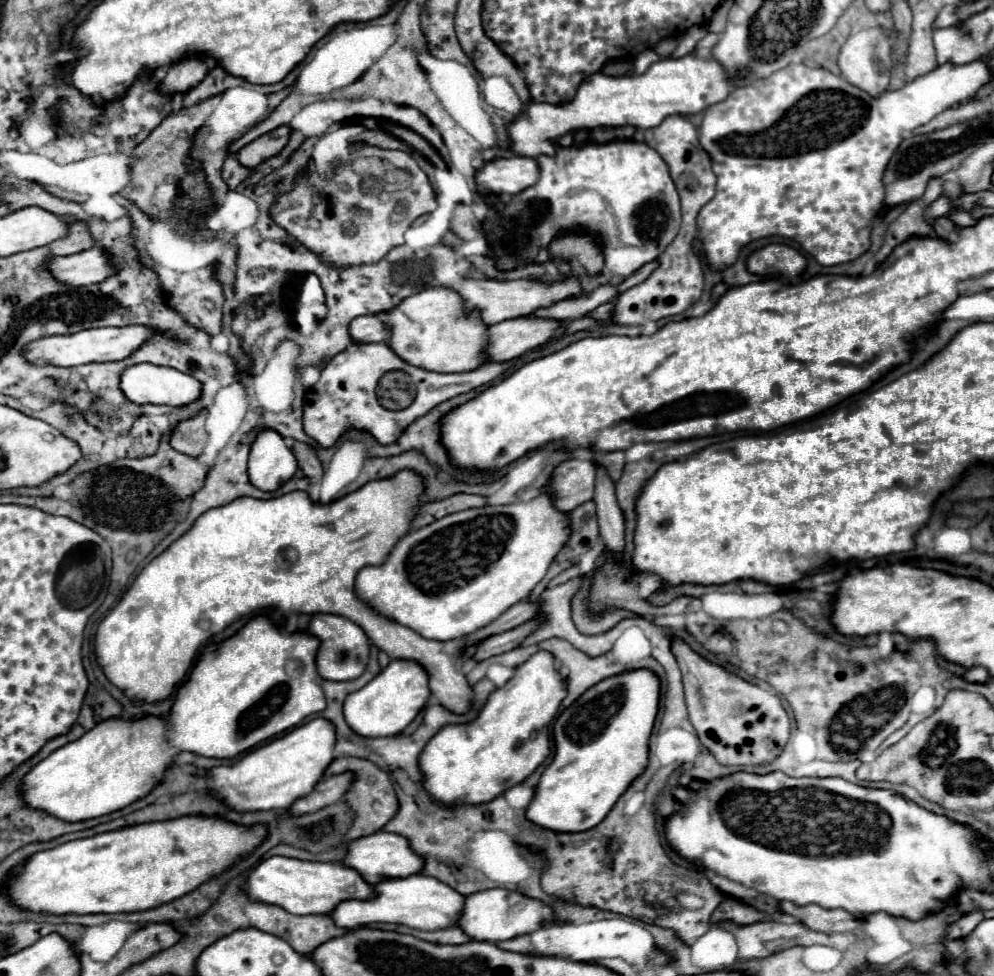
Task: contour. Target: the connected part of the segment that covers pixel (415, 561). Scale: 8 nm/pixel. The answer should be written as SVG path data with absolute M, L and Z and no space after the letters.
M549 491L539 493L531 501L467 509L403 535L383 565L369 565L359 571L355 591L359 599L375 607L381 615L417 631L421 637L451 641L475 633L505 613L505 609L523 601L545 577L549 565L567 545L569 537L571 519L561 517L561 513L553 509L553 497L549 497Z

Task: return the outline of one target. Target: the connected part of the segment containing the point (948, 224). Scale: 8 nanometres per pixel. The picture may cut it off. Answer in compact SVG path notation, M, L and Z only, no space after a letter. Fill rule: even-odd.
M946 217L937 219L933 224L933 230L938 235L937 237L943 237L946 240L951 241L951 243L957 242L958 239L955 229L956 224Z

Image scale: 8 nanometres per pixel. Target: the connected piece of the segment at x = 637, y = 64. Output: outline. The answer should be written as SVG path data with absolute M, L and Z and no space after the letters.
M646 49L641 52L634 60L634 69L637 74L643 74L648 68L659 60L659 56L654 49Z

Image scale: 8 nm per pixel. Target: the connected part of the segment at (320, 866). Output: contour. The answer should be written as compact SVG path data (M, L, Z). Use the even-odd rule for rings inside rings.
M269 857L251 871L245 889L251 899L279 905L293 915L325 915L333 905L337 905L337 901L341 901L341 897L369 897L373 885L361 881L353 869L345 869L341 863Z

